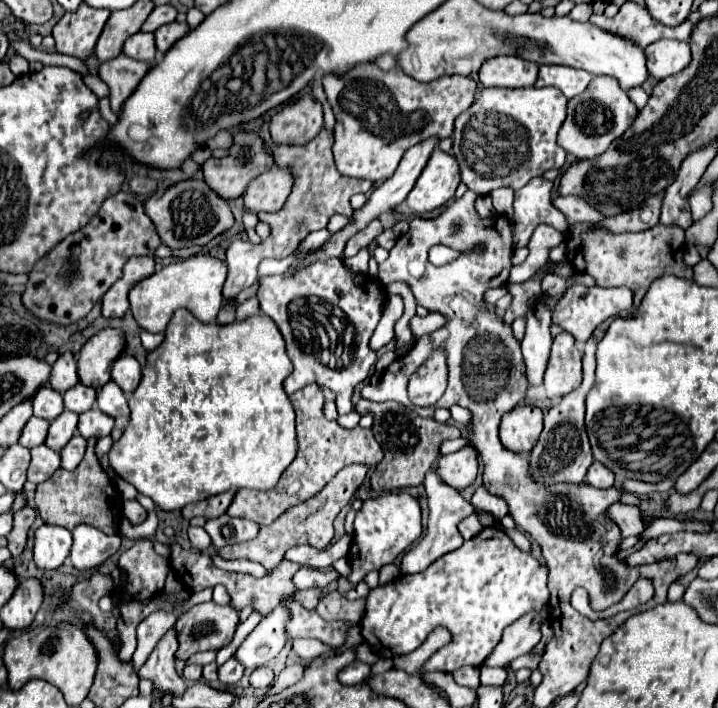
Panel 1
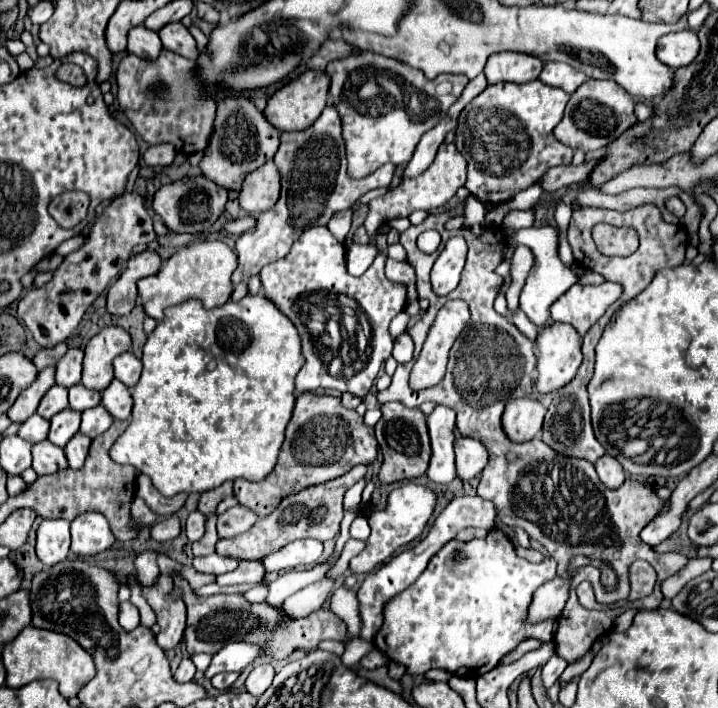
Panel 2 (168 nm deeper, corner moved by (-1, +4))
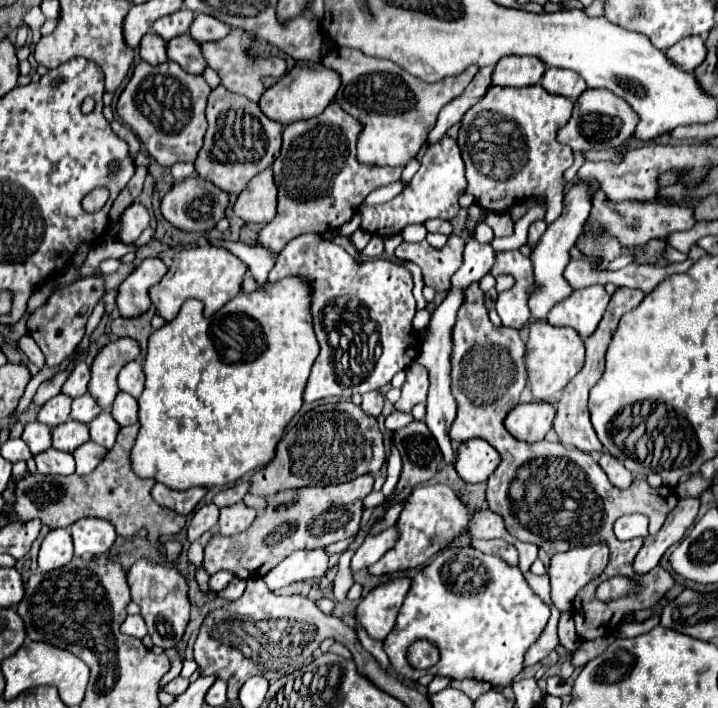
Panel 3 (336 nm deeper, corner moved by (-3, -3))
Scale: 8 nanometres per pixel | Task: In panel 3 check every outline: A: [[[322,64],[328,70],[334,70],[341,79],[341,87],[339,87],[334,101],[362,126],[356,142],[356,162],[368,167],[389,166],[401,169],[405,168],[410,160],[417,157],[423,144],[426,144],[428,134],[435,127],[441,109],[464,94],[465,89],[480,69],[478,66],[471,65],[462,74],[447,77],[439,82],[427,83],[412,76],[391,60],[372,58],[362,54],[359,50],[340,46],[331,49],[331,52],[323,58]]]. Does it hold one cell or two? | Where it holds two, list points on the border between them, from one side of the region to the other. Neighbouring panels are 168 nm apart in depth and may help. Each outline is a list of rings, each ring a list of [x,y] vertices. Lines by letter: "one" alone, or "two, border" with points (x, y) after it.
A: one

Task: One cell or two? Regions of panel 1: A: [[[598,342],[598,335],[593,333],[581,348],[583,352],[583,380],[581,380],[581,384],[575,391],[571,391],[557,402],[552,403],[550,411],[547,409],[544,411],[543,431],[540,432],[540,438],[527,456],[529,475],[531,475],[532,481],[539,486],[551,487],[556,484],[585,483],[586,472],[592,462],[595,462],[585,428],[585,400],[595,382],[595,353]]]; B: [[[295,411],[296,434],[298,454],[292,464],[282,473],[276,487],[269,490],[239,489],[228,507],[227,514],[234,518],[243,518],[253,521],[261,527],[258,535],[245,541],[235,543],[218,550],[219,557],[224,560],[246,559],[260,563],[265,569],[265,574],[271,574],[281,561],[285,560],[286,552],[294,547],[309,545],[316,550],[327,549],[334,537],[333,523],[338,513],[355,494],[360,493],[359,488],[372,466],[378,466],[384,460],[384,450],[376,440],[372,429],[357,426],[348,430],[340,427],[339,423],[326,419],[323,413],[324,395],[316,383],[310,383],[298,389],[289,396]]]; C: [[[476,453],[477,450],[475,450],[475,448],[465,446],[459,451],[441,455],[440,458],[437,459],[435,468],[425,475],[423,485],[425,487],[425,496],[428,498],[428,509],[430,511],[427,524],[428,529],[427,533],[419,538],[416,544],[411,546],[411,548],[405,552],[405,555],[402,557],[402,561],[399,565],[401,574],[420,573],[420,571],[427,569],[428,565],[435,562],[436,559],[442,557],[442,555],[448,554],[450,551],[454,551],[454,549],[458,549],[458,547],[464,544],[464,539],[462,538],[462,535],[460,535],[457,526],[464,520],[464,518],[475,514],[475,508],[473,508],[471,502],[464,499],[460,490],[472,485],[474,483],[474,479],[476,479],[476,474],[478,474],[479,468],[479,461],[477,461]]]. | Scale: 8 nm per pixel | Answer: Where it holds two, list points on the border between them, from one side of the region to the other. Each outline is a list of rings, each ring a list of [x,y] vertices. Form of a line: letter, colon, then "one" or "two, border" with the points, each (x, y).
A: one
B: two, border (369, 467), (362, 463), (344, 466), (318, 492), (288, 508), (270, 524), (261, 527)
C: two, border (434, 469), (434, 472), (444, 482), (459, 491)

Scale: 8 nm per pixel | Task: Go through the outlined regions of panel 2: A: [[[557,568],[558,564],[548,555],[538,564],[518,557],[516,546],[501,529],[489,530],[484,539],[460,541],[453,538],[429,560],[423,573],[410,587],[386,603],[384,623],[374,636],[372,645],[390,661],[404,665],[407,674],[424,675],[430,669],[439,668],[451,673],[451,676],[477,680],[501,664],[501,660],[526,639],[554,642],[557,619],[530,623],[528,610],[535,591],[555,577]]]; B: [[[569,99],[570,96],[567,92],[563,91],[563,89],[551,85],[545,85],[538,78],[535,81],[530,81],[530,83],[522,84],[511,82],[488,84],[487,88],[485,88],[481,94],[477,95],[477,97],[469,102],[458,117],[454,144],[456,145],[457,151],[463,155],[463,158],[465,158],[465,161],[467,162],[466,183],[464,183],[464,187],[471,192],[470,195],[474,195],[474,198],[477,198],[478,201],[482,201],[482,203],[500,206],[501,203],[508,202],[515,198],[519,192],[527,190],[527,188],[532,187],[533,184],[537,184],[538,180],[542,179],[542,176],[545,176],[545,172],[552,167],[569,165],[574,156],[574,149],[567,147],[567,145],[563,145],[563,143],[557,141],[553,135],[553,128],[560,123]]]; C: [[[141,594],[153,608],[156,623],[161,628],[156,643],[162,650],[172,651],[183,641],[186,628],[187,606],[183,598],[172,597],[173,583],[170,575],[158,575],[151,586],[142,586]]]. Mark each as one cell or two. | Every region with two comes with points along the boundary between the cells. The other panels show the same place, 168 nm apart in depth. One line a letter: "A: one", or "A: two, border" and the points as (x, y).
A: one
B: one
C: one

